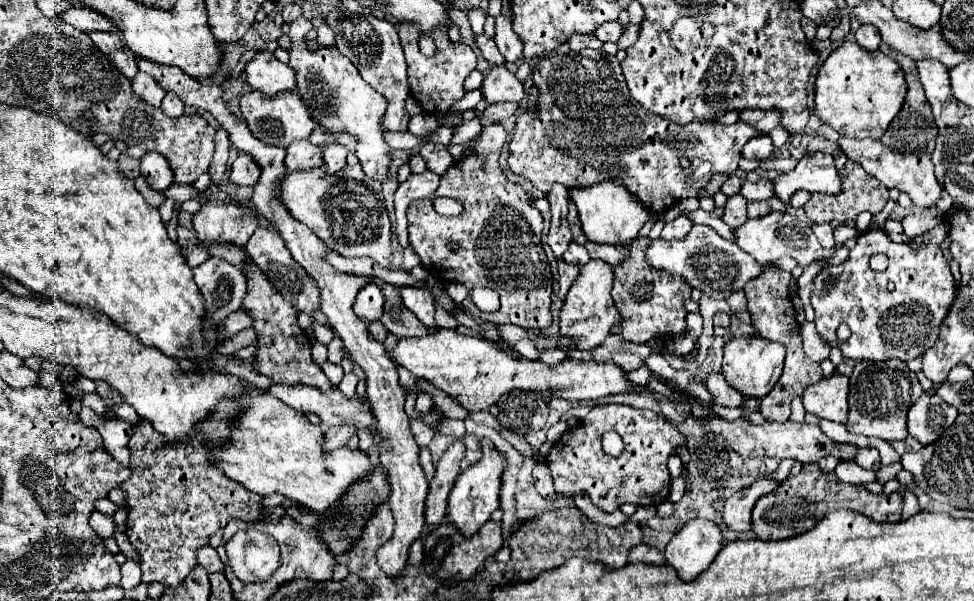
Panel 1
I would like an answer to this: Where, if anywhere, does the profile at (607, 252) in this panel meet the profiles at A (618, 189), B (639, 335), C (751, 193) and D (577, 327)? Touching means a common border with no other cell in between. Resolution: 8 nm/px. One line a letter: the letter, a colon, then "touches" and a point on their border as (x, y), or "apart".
A: touches (608, 243)
B: touches (624, 257)
C: apart
D: touches (603, 261)

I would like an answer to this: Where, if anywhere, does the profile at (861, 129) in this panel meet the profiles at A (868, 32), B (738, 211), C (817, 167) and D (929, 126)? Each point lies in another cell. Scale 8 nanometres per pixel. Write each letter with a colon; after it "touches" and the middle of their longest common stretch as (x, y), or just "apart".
A: touches (865, 48)
B: apart
C: apart
D: touches (899, 109)

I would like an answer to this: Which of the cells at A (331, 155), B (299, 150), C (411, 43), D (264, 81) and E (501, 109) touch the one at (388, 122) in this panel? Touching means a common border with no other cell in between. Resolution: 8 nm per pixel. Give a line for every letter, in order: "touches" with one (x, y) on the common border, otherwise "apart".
A: apart
B: apart
C: touches (404, 58)
D: apart
E: apart

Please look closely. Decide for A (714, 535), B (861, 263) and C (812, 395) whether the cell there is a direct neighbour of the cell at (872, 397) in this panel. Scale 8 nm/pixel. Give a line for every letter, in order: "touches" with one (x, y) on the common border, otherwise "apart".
A: apart
B: touches (883, 360)
C: touches (847, 400)

